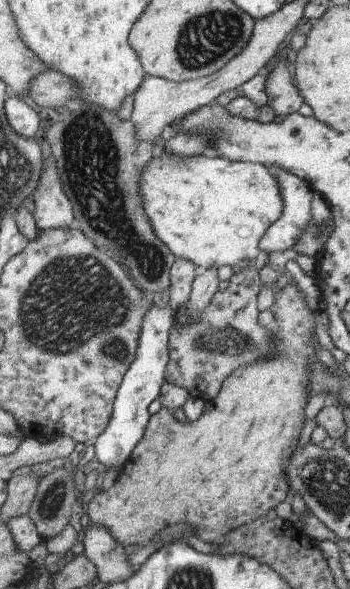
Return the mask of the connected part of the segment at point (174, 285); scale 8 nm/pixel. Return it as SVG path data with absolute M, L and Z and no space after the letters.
M177 258L171 267L170 302L168 305L175 311L186 307L186 301L190 301L193 283L200 269L189 259Z

